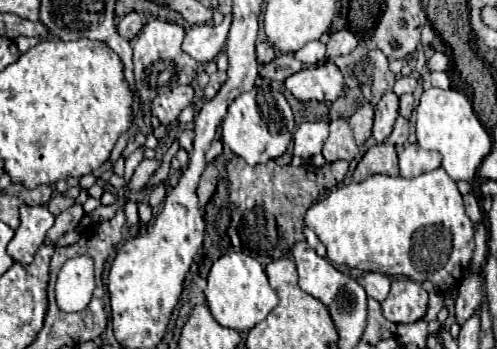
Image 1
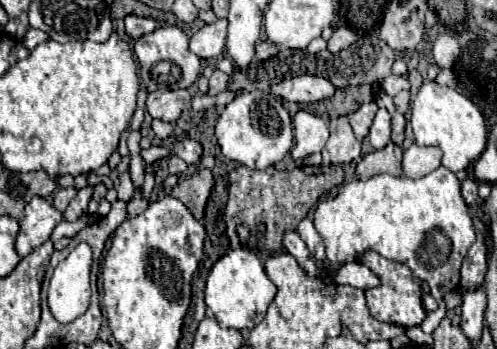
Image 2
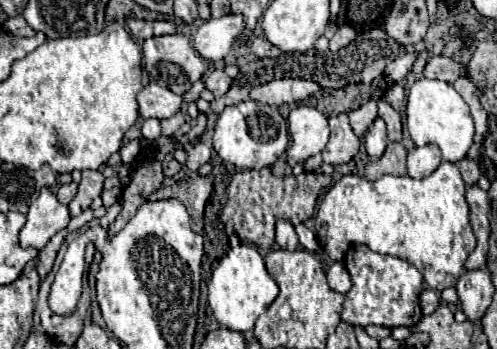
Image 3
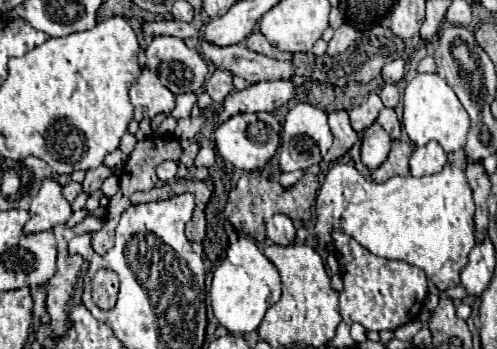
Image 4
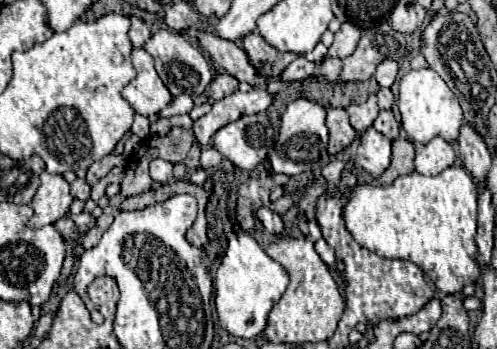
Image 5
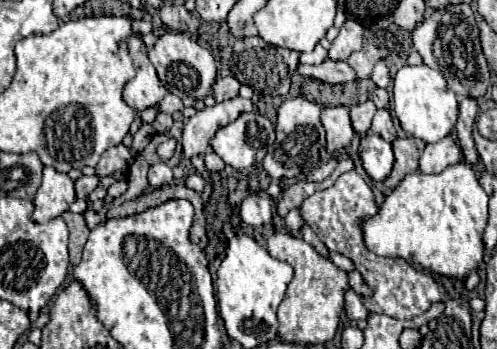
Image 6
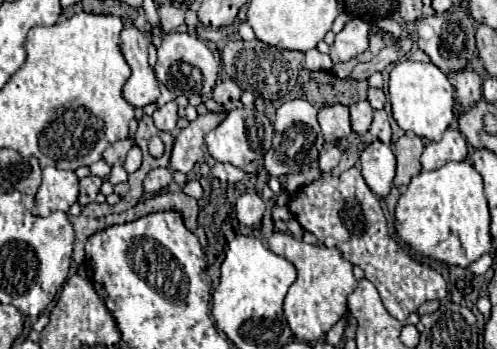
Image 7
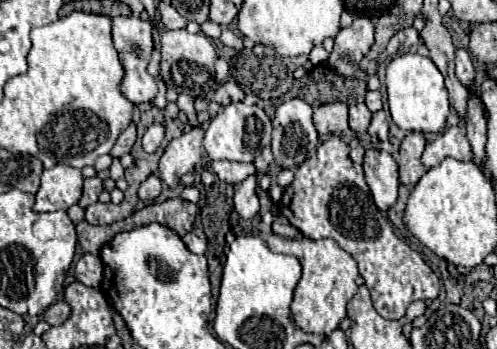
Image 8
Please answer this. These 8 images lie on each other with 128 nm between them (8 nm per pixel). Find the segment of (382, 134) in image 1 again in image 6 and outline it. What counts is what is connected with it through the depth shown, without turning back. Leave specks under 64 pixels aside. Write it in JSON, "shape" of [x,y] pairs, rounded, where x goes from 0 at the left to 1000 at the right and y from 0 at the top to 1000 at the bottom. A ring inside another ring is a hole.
{"shape":[[[740,384],[724,407],[724,453],[732,470],[736,499],[753,521],[769,521],[785,504],[789,470],[793,470],[793,441],[789,441],[789,413],[769,401],[757,384]]]}

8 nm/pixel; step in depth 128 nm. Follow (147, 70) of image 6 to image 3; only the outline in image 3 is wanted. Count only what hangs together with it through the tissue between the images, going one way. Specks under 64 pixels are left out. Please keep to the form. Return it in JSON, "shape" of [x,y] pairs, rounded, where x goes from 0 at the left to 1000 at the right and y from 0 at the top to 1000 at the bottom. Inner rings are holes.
{"shape":[[[302,235],[278,264],[278,327],[286,338],[318,338],[318,344],[342,338],[354,321],[362,321],[362,298],[366,275],[310,235]]]}

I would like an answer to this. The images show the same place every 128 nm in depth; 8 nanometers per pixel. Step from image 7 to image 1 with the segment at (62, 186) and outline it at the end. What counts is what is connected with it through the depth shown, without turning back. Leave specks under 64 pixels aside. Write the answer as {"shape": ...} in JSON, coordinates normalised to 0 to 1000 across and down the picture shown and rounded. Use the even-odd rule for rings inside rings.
{"shape":[[[48,585],[40,596],[40,648],[28,670],[28,682],[16,699],[16,728],[40,751],[40,756],[60,756],[72,716],[89,699],[93,665],[109,642],[109,613],[80,585],[80,590],[56,590]]]}

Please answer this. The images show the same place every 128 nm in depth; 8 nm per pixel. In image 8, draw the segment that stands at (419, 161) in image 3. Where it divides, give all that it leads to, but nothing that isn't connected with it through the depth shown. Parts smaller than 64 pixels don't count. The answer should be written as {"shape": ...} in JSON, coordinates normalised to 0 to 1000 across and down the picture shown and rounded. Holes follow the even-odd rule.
{"shape":[[[905,361],[889,384],[881,384],[877,401],[857,413],[849,464],[857,481],[869,481],[901,447],[918,458],[934,458],[934,464],[950,458],[950,424],[938,395],[938,372],[930,361]]]}

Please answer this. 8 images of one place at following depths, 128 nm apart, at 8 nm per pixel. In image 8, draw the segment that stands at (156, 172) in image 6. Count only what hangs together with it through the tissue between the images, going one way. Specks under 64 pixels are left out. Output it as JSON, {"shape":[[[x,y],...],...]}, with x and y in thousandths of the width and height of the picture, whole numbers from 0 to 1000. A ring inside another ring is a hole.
{"shape":[[[306,499],[306,504],[298,504],[298,516],[290,516],[282,527],[278,567],[286,579],[306,579],[306,573],[314,573],[322,562],[322,550],[326,550],[326,521],[322,521],[322,510],[314,499]]]}

